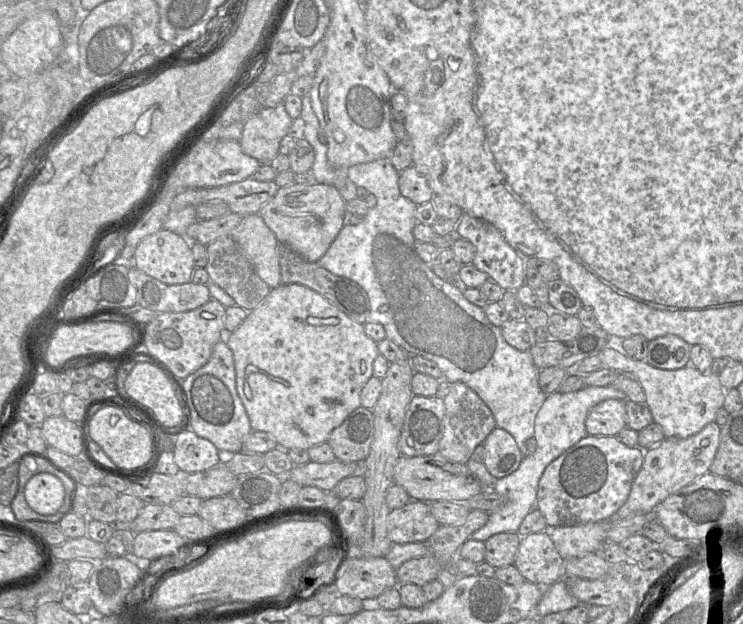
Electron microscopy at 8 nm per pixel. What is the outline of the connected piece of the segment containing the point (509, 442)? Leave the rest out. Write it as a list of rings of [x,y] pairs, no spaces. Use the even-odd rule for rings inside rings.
[[[496,427],[484,441],[485,467],[496,479],[510,475],[518,469],[523,456],[513,436]]]

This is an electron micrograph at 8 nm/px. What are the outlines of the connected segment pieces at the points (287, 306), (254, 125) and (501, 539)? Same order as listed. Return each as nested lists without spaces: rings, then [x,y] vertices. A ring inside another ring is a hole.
[[[281,284],[271,289],[266,298],[255,309],[248,312],[242,323],[233,332],[225,335],[225,342],[233,353],[236,389],[248,415],[252,431],[270,434],[276,441],[277,447],[287,451],[290,449],[308,450],[327,442],[330,433],[361,406],[361,391],[373,376],[373,363],[379,355],[377,343],[366,335],[363,324],[351,320],[319,293],[301,284]]]
[[[283,103],[271,108],[262,107],[244,123],[239,141],[243,153],[256,159],[260,164],[269,164],[279,153],[280,142],[288,135],[292,122]]]
[[[502,532],[491,536],[484,542],[484,561],[495,569],[514,564],[521,538],[518,532]]]

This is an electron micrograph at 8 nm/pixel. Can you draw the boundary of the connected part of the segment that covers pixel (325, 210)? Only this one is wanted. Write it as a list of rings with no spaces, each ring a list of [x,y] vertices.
[[[294,183],[278,188],[275,196],[259,211],[268,228],[275,234],[279,244],[285,244],[308,262],[317,262],[329,249],[340,230],[344,226],[345,205],[338,189],[333,185],[305,185]]]

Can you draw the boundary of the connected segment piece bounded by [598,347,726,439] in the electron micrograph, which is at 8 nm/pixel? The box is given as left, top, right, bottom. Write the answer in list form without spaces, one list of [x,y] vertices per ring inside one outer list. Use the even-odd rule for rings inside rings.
[[[608,347],[602,349],[598,356],[602,367],[631,376],[640,383],[653,422],[661,426],[665,438],[686,439],[698,433],[715,420],[718,409],[723,406],[726,390],[721,385],[718,374],[700,372],[692,365],[675,370],[659,369]]]

